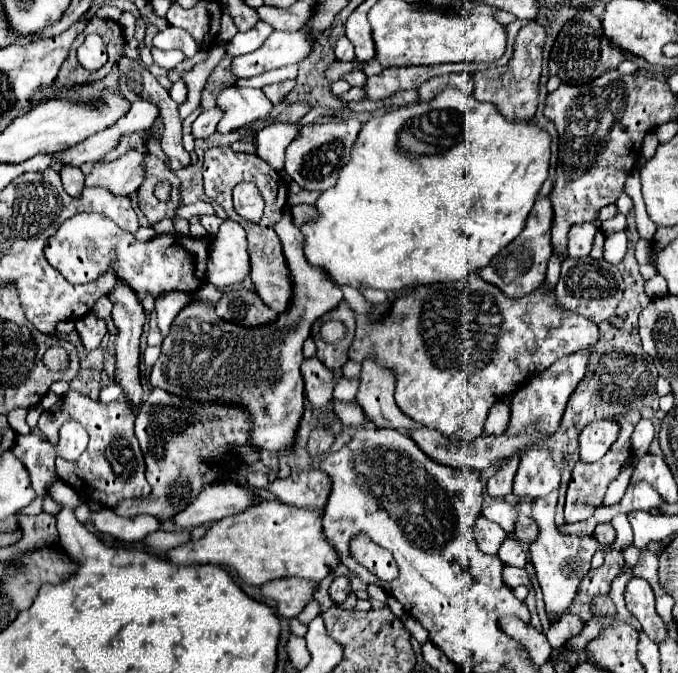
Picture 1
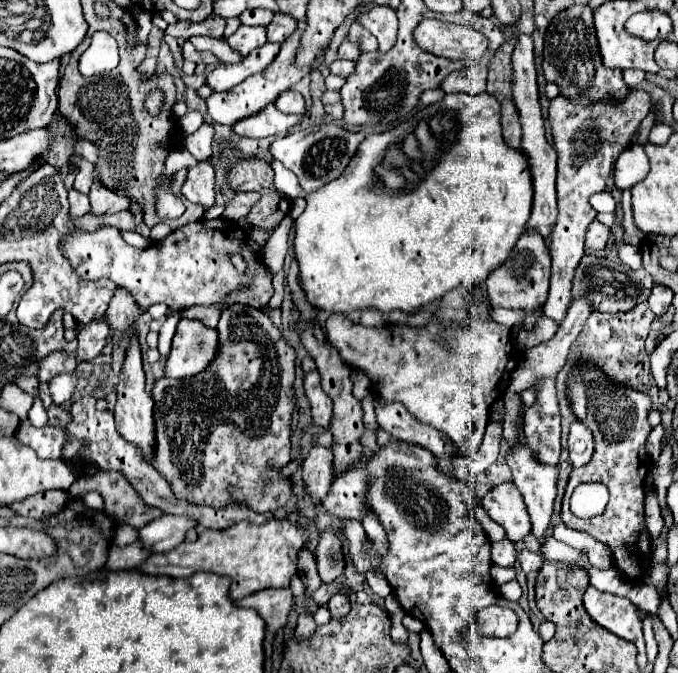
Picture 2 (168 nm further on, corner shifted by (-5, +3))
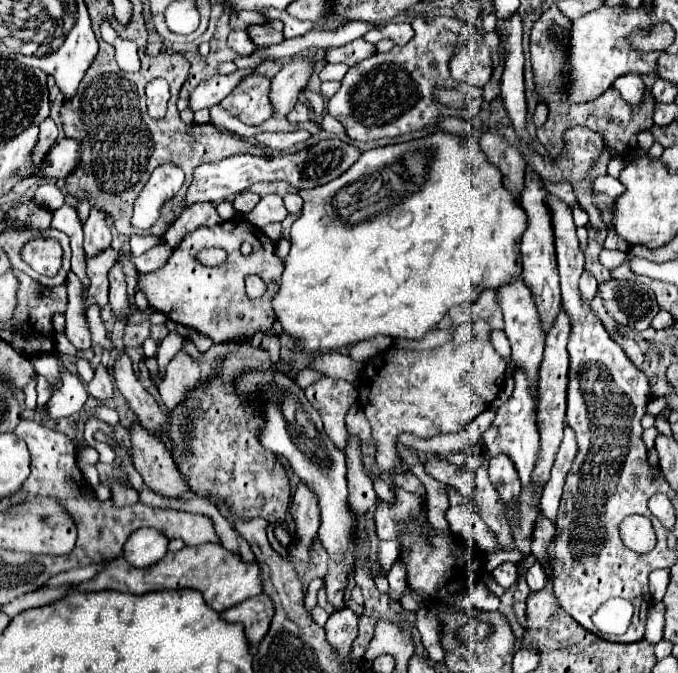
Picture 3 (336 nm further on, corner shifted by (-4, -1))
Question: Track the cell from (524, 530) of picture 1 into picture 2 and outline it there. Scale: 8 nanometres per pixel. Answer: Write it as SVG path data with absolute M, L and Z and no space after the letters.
M501 483L483 497L483 507L491 519L503 525L511 541L523 541L531 533L531 521L521 493L513 483Z

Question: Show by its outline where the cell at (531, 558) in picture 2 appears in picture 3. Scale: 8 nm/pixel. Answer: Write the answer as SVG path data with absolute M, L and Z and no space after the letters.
M534 561L534 565L526 571L526 583L528 583L532 593L544 589L544 585L546 585L546 571L544 571L544 567L538 561Z

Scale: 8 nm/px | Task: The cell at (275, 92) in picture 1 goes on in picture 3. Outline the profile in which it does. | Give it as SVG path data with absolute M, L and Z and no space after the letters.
M296 103L296 107L288 113L288 121L308 121L310 119L310 109L306 103Z

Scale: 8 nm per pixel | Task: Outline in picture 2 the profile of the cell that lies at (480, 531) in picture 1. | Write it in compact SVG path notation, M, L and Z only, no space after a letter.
M507 537L501 539L501 541L491 541L491 559L493 559L495 565L509 567L509 565L515 563L515 557L517 557L515 545Z

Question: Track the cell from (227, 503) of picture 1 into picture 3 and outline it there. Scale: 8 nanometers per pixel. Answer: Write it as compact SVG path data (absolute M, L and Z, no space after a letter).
M140 529L134 531L128 541L124 543L124 553L122 557L132 565L132 567L148 567L150 563L160 561L166 555L168 539L160 535L158 531L152 529Z

